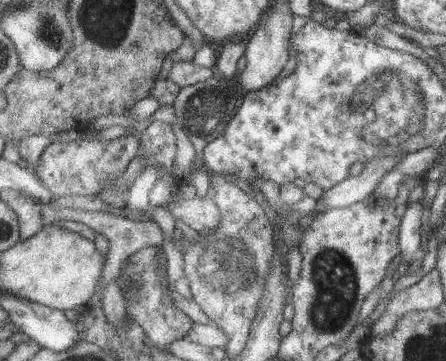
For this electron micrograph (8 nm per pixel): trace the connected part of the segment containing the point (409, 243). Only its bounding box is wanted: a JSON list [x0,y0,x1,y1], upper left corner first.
[399,200,424,266]

